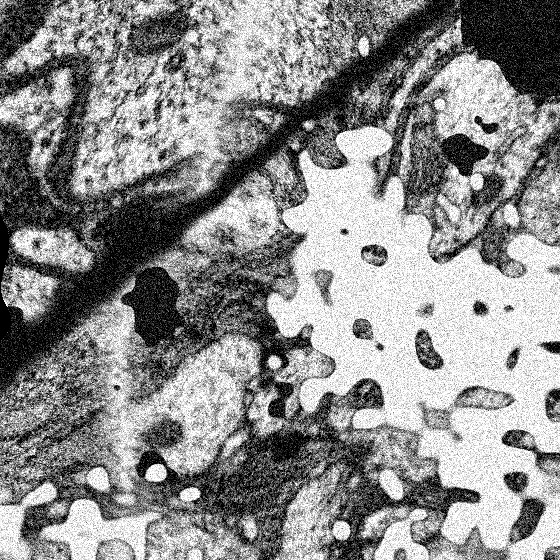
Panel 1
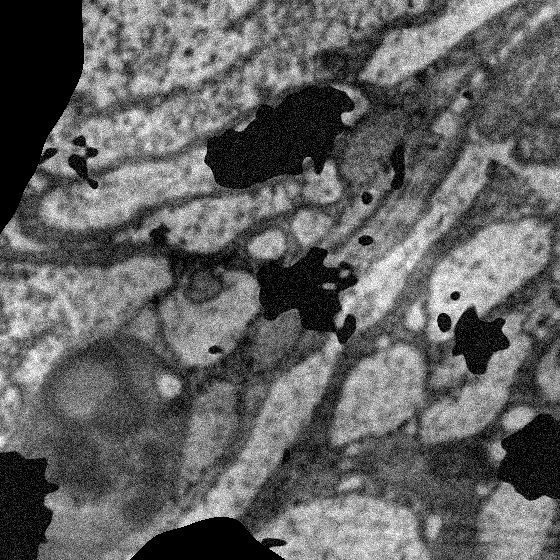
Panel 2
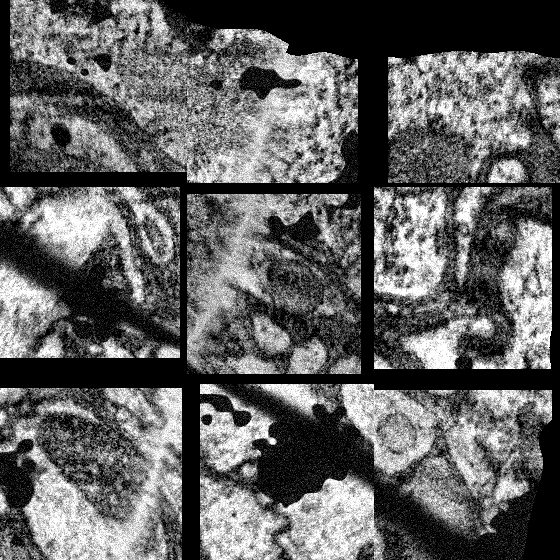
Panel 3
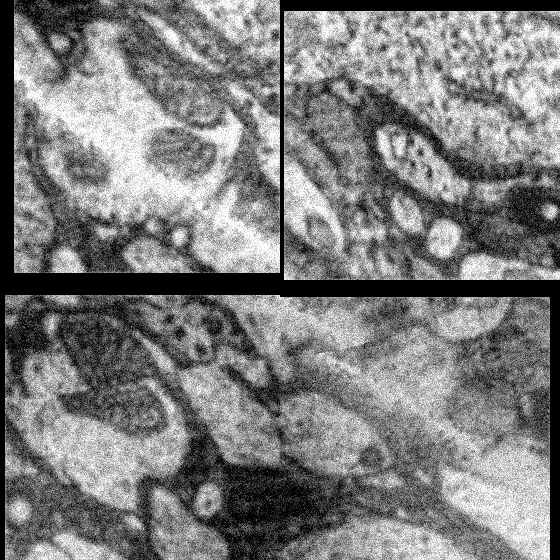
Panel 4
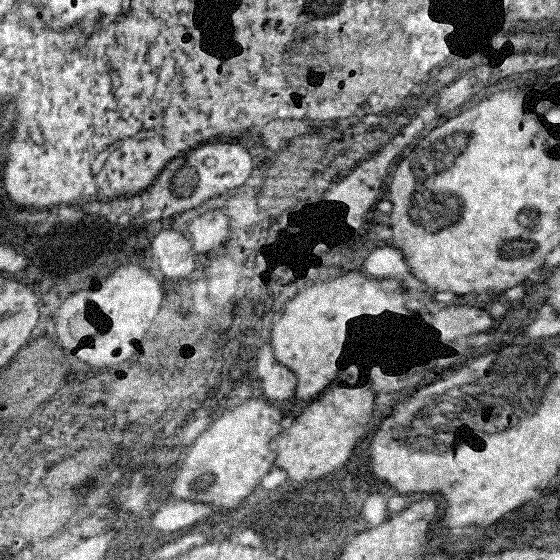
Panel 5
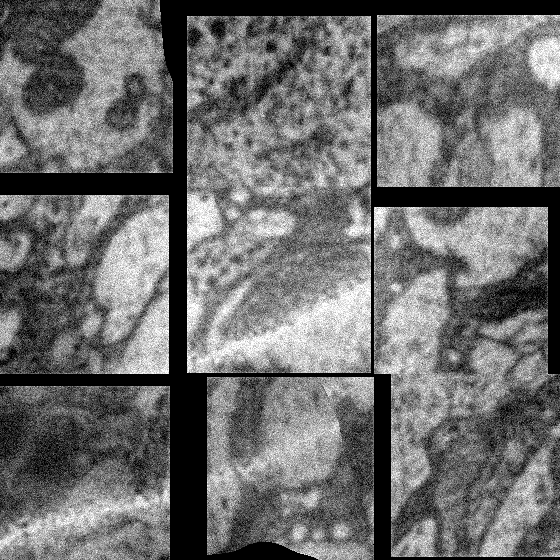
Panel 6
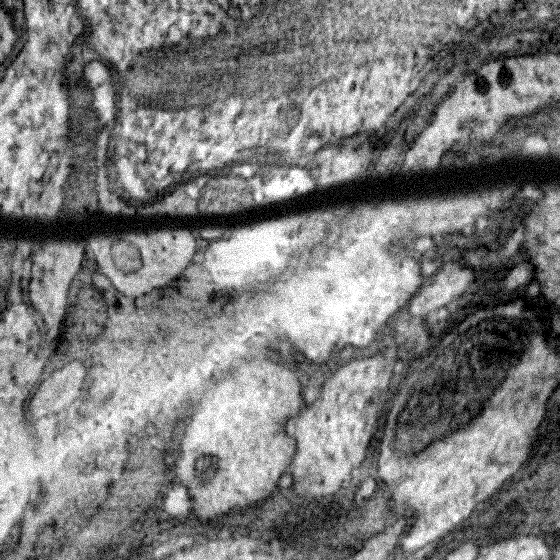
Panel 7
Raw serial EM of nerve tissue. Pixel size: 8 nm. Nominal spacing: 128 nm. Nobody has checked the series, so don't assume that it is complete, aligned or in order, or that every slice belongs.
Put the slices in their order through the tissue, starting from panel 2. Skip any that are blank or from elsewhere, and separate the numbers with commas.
2, 6, 4, 5, 1, 3, 7

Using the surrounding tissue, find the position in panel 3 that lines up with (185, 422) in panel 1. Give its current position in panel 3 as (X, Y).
(338, 535)

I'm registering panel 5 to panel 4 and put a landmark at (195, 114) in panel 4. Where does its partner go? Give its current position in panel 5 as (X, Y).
(439, 163)

